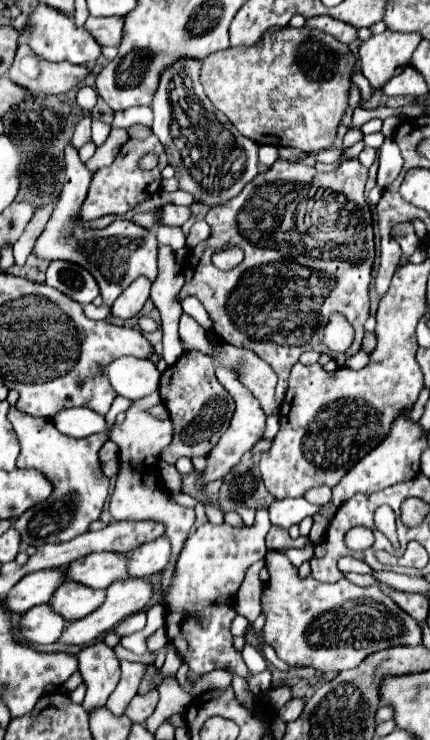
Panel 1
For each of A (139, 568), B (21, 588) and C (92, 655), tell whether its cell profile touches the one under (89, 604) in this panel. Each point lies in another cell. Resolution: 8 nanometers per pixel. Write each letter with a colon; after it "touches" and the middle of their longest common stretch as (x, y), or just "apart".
A: apart
B: touches (55, 590)
C: apart

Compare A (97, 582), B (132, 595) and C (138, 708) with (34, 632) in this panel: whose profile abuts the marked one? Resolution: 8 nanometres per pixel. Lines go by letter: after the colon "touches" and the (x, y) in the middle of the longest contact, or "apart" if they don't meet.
A: apart
B: touches (62, 631)
C: apart

